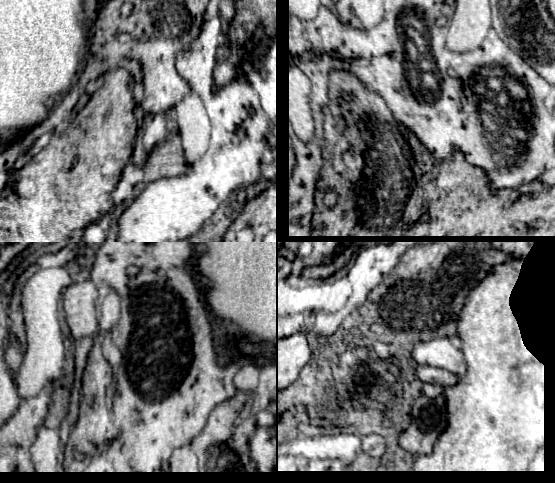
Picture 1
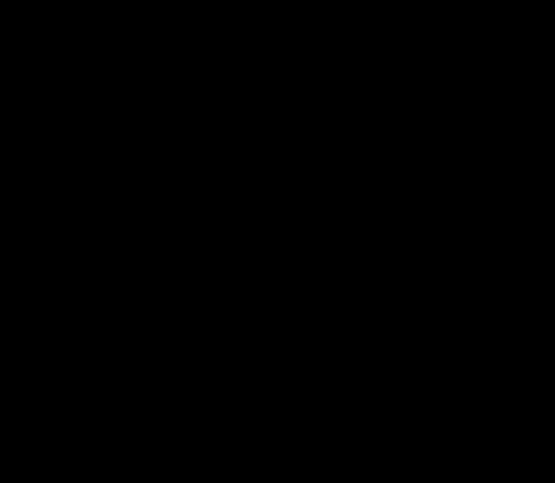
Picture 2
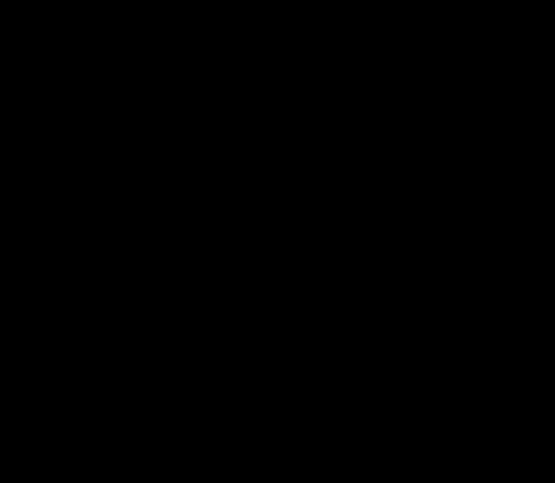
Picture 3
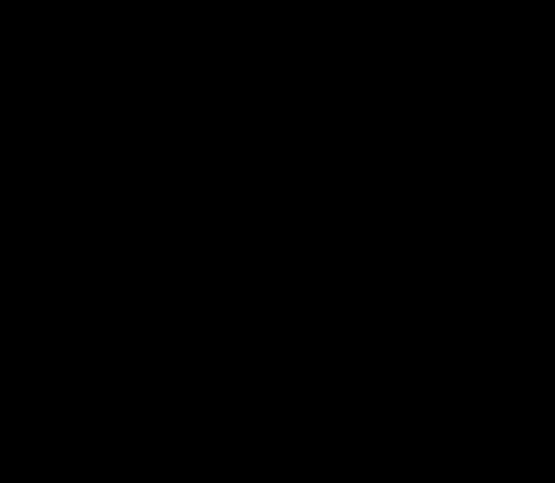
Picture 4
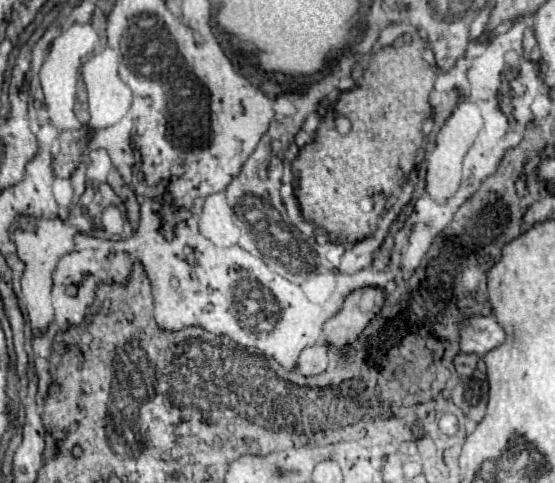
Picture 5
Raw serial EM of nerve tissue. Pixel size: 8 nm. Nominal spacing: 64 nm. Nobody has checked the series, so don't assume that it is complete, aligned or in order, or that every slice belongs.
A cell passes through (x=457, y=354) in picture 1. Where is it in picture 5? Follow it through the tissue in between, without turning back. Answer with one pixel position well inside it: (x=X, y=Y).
(x=479, y=335)

